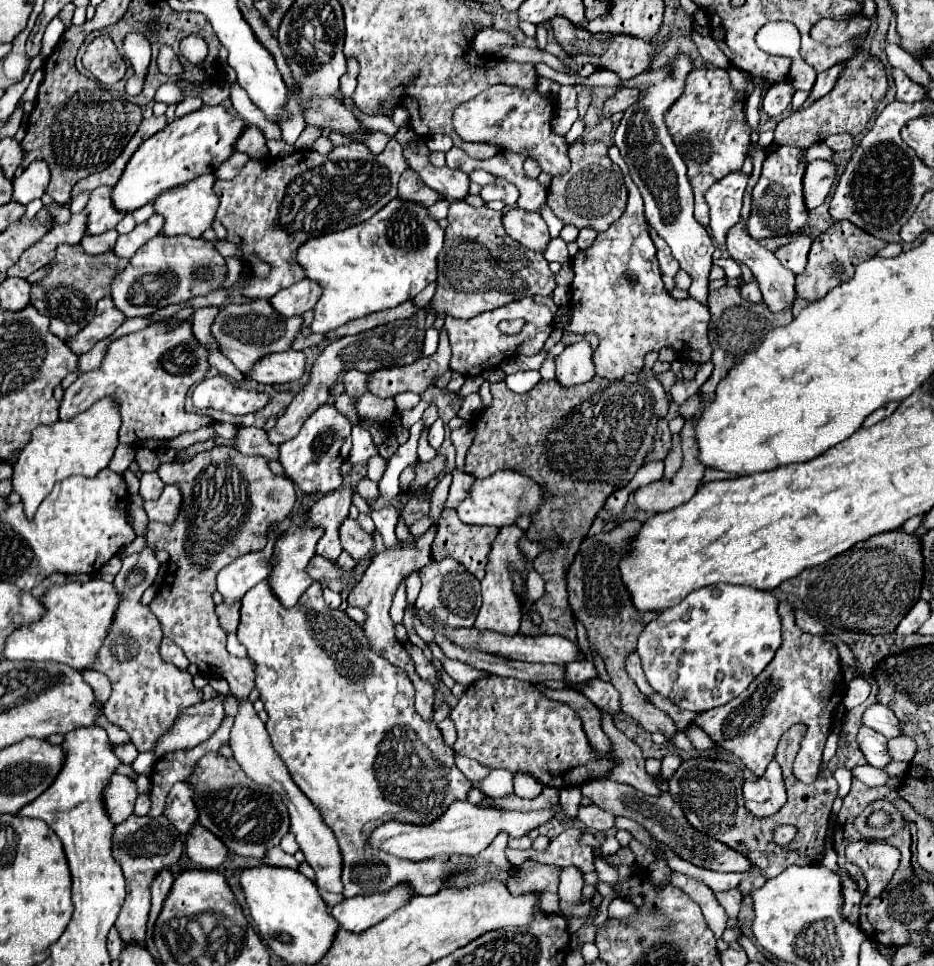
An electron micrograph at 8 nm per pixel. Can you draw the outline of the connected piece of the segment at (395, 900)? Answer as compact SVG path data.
M398 885L388 893L374 893L374 895L358 895L352 899L344 899L342 903L334 905L330 915L338 921L338 925L352 933L362 933L364 929L380 923L404 903L408 903L408 887Z

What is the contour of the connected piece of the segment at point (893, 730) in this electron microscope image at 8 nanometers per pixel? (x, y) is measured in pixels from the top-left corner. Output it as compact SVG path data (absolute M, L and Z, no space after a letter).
M876 703L876 705L866 709L866 713L864 713L864 725L872 727L874 731L882 733L888 739L904 735L900 731L900 721L896 719L896 715L890 711L890 707L884 707L880 703Z

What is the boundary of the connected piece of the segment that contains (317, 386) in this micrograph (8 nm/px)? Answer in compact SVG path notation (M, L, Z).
M420 309L416 315L408 317L408 319L400 319L388 325L380 325L374 327L370 331L358 333L358 335L350 335L350 337L340 337L336 341L332 341L322 355L316 359L314 367L312 367L312 375L310 375L310 383L294 397L294 401L288 405L284 417L278 419L276 427L272 431L268 431L268 439L274 445L280 445L292 437L298 435L302 423L320 407L324 405L324 401L330 395L330 385L336 383L338 373L340 371L348 371L348 369L358 369L358 371L376 371L382 367L398 367L398 365L410 365L416 355L422 349L422 339L424 339L424 317L426 311Z

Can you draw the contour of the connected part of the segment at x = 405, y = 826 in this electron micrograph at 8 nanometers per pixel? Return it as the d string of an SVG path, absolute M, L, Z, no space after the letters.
M456 801L450 805L450 809L432 825L416 827L410 823L398 823L388 821L382 823L368 839L368 843L376 849L382 849L390 855L398 855L404 859L420 861L434 855L478 855L482 849L486 849L498 833L508 833L510 837L524 837L532 829L538 829L540 825L548 823L554 817L550 809L538 809L538 811L498 811L498 809L484 809L480 805L472 805L468 801Z

